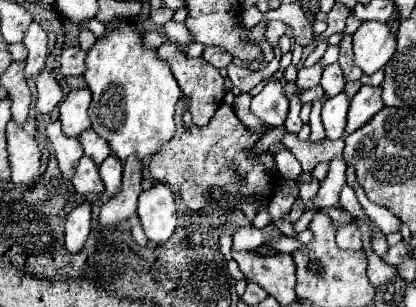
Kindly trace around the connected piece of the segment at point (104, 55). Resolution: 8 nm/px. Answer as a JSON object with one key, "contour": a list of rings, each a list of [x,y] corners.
{"contour":[[[121,24],[97,38],[87,54],[87,70],[83,76],[87,88],[93,92],[89,106],[93,130],[109,142],[121,162],[135,154],[143,164],[149,164],[151,156],[175,132],[173,112],[175,102],[181,98],[181,88],[169,64],[157,56],[157,48],[143,46],[143,34],[133,24]]]}

